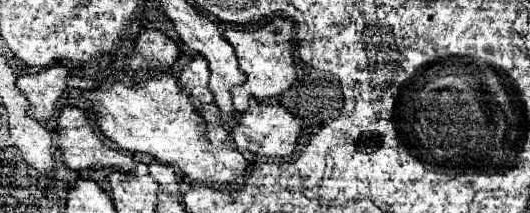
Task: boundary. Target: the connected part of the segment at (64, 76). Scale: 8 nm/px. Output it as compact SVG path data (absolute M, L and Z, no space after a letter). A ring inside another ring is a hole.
M60 65L34 75L18 77L16 85L30 101L28 115L40 123L48 123L54 117L56 109L60 109L62 95L68 88L68 77L68 69Z

